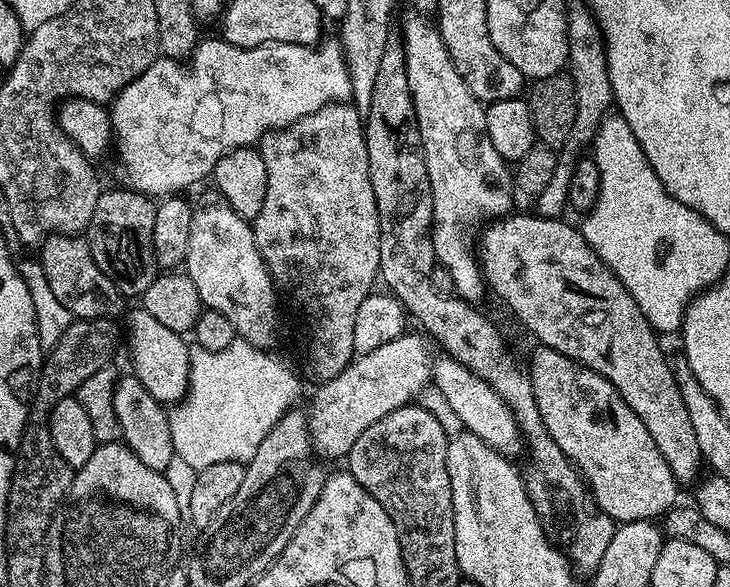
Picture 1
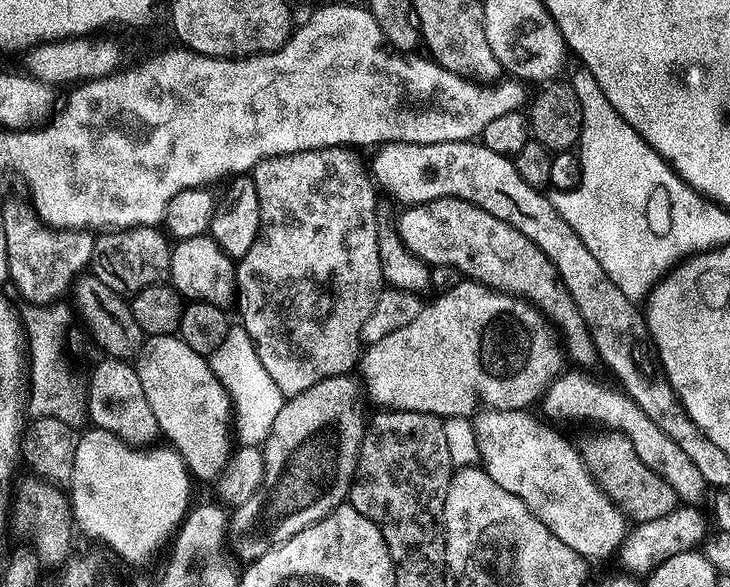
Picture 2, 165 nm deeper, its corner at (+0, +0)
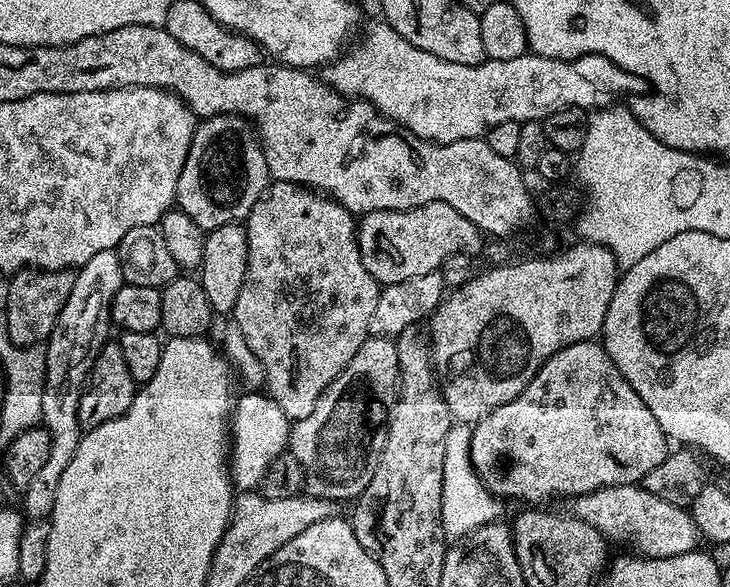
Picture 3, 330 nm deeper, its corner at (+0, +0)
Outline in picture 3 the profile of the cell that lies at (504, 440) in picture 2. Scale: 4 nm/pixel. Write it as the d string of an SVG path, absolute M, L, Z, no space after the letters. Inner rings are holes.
M641 485L600 488L577 497L573 504L574 516L594 526L609 541L632 542L631 549L649 559L681 556L697 547L700 535L691 513L650 494Z

